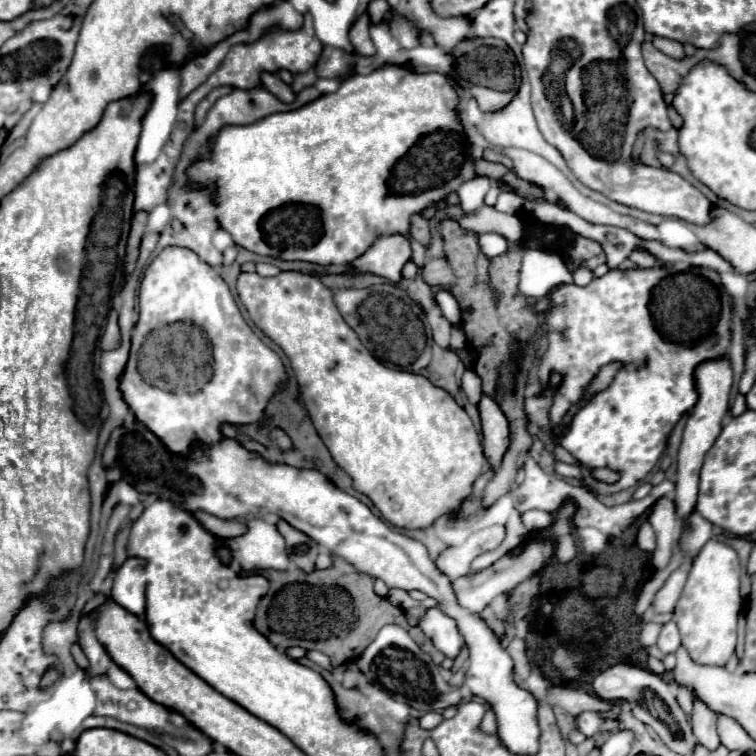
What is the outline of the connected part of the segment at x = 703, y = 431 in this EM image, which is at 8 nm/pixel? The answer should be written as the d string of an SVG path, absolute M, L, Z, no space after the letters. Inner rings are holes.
M717 359L717 361L707 361L701 363L695 371L695 379L697 379L697 391L699 391L699 401L693 407L693 411L689 413L685 431L683 431L683 443L679 449L679 459L677 459L677 489L673 495L675 501L675 509L681 521L687 521L691 517L691 513L695 511L695 503L697 503L697 493L699 493L699 471L703 465L703 457L705 453L713 447L715 439L719 437L721 429L723 429L723 419L727 417L729 411L729 393L731 393L731 383L733 383L733 373L731 373L731 365L727 359Z

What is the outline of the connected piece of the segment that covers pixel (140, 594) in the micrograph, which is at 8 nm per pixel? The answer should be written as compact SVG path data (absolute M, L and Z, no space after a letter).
M129 557L115 573L111 597L129 613L141 617L145 611L145 583L143 583L143 561Z

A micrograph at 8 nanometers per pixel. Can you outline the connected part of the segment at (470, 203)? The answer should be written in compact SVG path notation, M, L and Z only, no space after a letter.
M473 177L465 183L461 183L461 187L457 189L461 209L465 213L473 213L475 209L479 209L483 205L483 197L485 197L487 189L491 187L491 183L493 183L493 179L489 179L489 177Z

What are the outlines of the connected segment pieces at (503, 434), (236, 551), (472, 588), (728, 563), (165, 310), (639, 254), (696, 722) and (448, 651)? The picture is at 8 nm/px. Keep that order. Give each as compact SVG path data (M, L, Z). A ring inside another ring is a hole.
M483 395L479 401L479 413L483 423L483 453L491 467L497 469L509 447L509 423L501 407L489 395Z
M263 519L245 521L247 531L239 537L223 539L223 545L231 549L231 561L241 571L257 569L287 569L289 557L285 539L277 527Z
M533 541L529 543L519 555L503 555L495 565L491 565L489 569L477 573L475 577L459 577L453 581L457 599L461 601L461 605L471 611L471 613L481 613L485 609L485 605L489 605L495 597L513 591L519 583L523 583L525 579L529 579L533 573L537 573L543 563L547 561L547 551L551 551L551 547L547 547L547 543L543 541Z
M709 539L693 561L687 585L675 605L675 621L681 633L681 645L691 659L701 665L725 665L737 645L737 617L741 613L739 595L739 559L731 547Z
M165 247L151 261L139 287L139 321L131 333L131 355L125 373L121 375L121 391L127 405L135 411L135 417L151 427L163 443L169 443L171 451L185 453L195 435L199 435L199 439L219 439L221 423L233 421L233 425L249 425L261 421L275 387L285 379L287 375L281 359L247 325L227 283L211 265L183 247ZM177 321L191 321L203 327L213 345L211 383L193 395L177 395L147 385L137 369L139 347L145 337L151 331Z
M633 251L631 257L629 257L637 267L655 267L657 265L657 259L647 253L647 251Z
M695 701L693 707L693 735L697 737L697 743L709 751L715 751L721 745L717 735L717 713L709 707L703 707L699 701Z
M433 607L427 611L427 615L419 621L419 627L423 633L433 641L433 645L443 651L449 659L455 659L463 647L463 639L459 639L459 631L455 631L455 623L447 619L439 611L439 607Z

